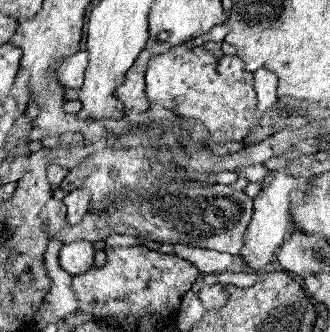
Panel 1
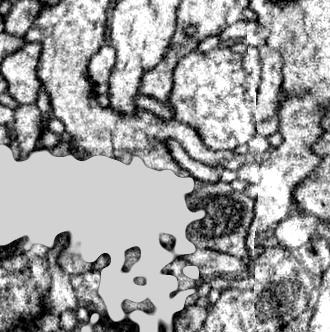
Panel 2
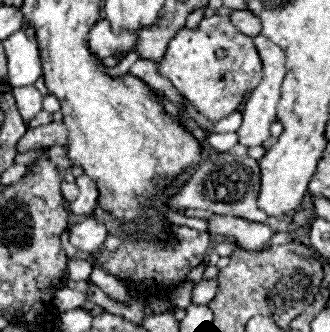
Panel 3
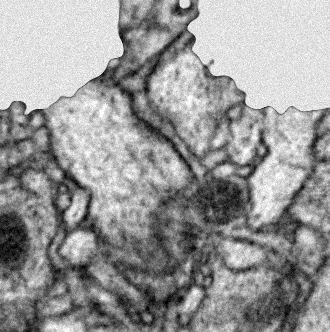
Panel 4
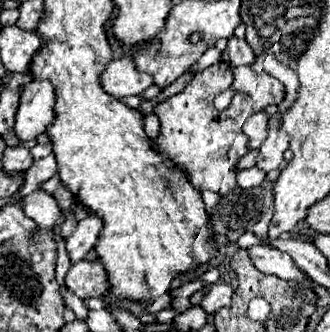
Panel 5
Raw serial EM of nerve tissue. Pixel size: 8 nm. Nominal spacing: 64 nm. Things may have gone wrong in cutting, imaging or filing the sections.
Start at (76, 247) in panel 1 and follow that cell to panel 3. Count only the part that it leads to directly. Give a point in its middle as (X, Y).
(89, 235)

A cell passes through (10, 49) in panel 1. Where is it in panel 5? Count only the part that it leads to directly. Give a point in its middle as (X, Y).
(35, 116)

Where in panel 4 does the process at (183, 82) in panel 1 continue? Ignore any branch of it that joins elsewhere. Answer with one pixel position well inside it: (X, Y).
(178, 87)

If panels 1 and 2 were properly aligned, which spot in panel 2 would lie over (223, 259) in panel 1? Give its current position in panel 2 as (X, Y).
(222, 261)

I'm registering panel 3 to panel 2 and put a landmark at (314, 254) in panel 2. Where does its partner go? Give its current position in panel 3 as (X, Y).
(324, 242)

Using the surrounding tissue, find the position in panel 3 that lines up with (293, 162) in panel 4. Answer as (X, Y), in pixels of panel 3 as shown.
(308, 144)

